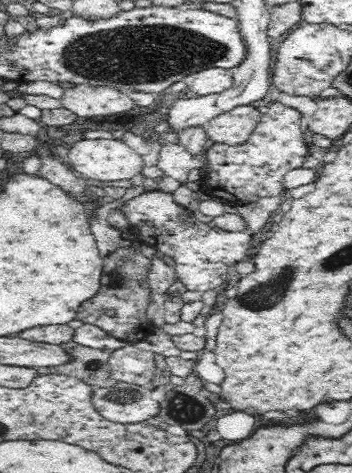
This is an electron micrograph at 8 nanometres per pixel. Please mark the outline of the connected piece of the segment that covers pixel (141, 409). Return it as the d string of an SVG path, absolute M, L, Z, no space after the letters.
M97 388L94 393L94 405L106 419L124 424L146 422L150 417L159 415L161 410L161 403L151 397L142 397L135 402L124 404L117 400L112 401L108 396L100 397Z

